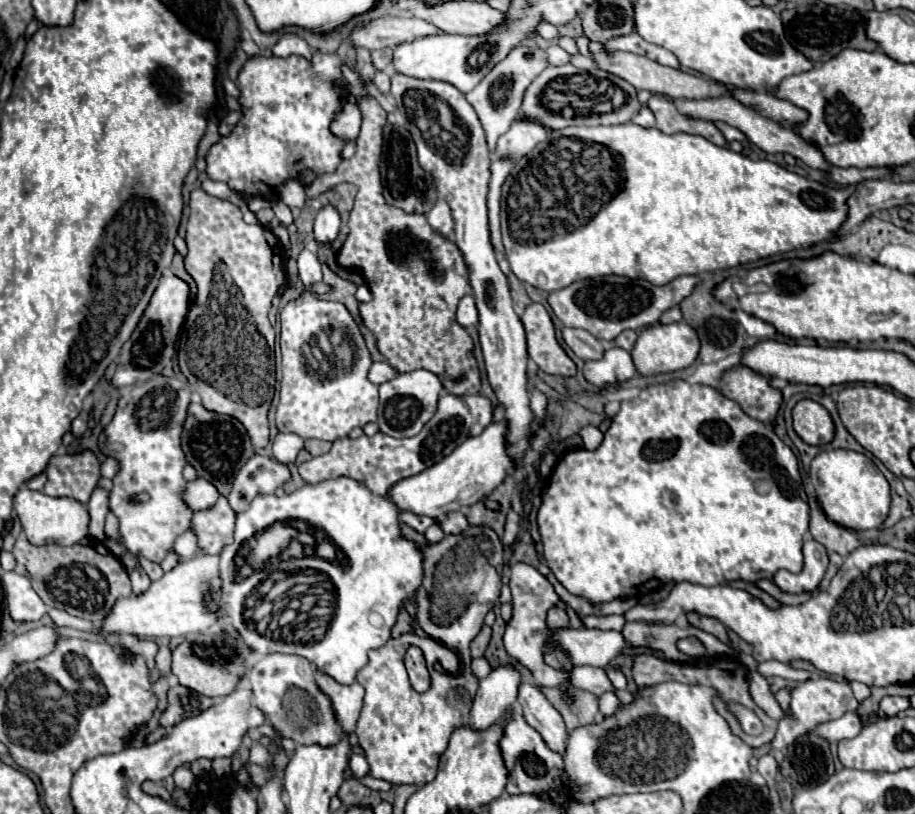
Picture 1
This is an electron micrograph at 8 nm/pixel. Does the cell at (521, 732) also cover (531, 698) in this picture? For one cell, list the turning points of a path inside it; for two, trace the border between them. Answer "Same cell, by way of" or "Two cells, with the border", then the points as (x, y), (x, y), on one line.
Two cells, with the border (519, 709), (525, 717), (527, 724), (541, 734), (545, 744), (551, 750), (562, 755)

